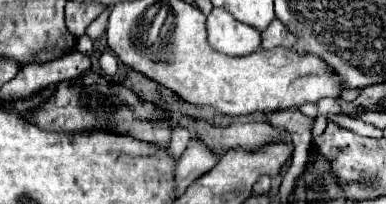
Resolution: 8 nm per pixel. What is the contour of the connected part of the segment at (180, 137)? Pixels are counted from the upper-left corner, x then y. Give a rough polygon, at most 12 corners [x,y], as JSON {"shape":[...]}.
{"shape":[[174,125],[170,155],[178,159],[184,153],[190,133]]}

